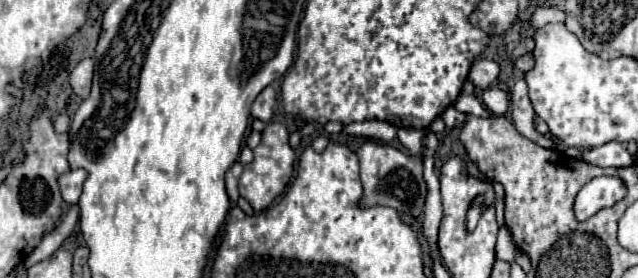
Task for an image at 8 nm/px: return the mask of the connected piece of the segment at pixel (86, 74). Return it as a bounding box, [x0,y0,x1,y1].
[69,59,93,99]

